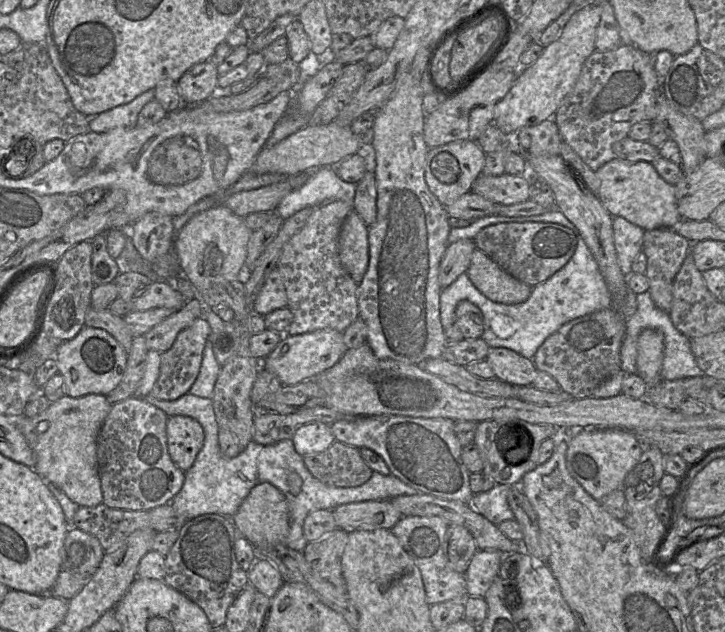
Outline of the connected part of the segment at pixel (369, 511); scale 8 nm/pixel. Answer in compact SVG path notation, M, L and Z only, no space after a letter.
M390 500L343 504L332 510L337 528L352 530L391 529L403 515Z

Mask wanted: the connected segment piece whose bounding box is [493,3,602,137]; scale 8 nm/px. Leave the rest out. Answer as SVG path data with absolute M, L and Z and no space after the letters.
M591 4L575 12L557 39L544 47L536 62L527 68L519 69L509 92L494 108L493 122L506 137L513 137L524 127L554 117L562 100L574 88L584 62L596 50L596 29L602 11L599 4Z

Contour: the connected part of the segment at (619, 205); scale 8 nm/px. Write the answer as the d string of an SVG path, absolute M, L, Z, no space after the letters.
M615 157L603 164L595 174L599 180L597 198L613 216L621 216L645 230L669 228L681 220L675 186L667 183L651 162L630 162Z

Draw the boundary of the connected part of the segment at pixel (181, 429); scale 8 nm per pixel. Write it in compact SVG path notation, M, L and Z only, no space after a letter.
M168 416L166 436L171 460L180 470L187 471L193 465L204 443L202 426L188 416Z

